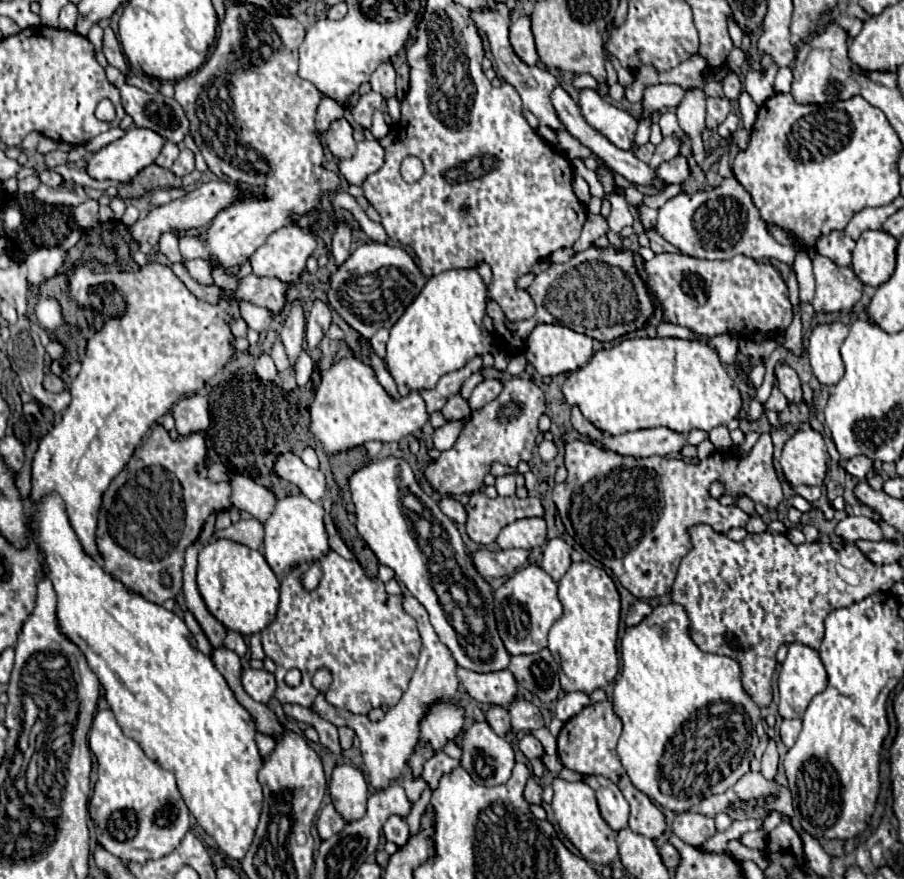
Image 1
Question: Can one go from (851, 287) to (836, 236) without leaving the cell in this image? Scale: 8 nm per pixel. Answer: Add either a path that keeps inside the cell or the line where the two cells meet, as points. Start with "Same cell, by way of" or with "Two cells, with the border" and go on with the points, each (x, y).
Two cells, with the border (816, 253), (823, 255), (824, 257), (828, 257), (828, 259), (830, 259), (830, 261), (833, 261), (836, 265), (842, 267), (851, 267)

